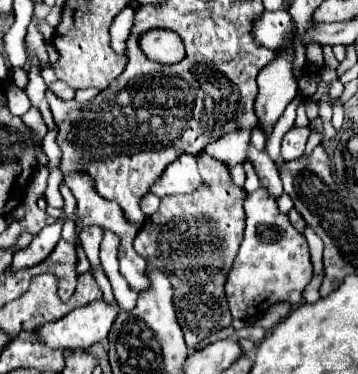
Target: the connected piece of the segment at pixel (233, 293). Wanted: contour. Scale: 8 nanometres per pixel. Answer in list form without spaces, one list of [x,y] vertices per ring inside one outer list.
[[[258,189],[246,195],[246,231],[240,251],[226,279],[226,299],[232,319],[258,317],[268,305],[290,301],[300,303],[302,289],[310,283],[312,263],[306,237],[292,227],[286,213],[278,209],[276,197],[268,189]]]

